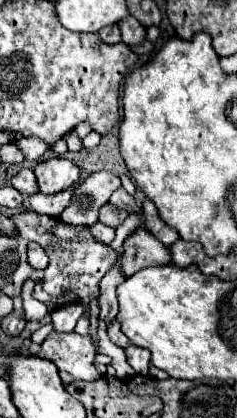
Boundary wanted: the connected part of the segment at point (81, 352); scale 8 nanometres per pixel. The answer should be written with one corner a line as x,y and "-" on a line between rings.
49,333
49,337
41,343
39,357
49,359
57,365
61,381
73,383
77,379
95,381
99,379
99,371
93,361
97,353
97,344
91,343
89,337
77,333

